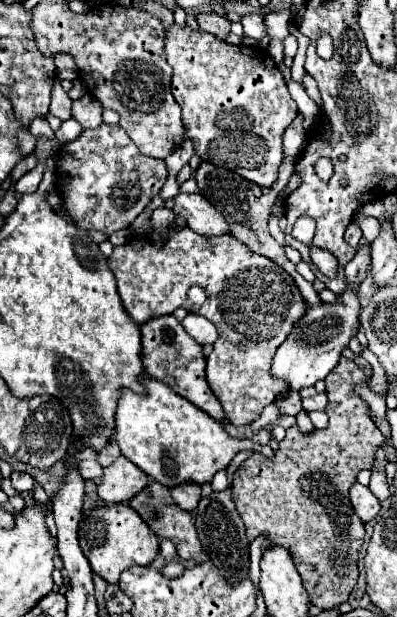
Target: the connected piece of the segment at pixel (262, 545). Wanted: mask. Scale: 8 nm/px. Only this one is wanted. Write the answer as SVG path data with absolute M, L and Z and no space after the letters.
M259 536L251 542L251 566L249 566L249 572L251 572L251 580L255 582L257 586L257 580L259 580L259 560L261 560L261 554L263 550L269 546L267 538L265 536Z

